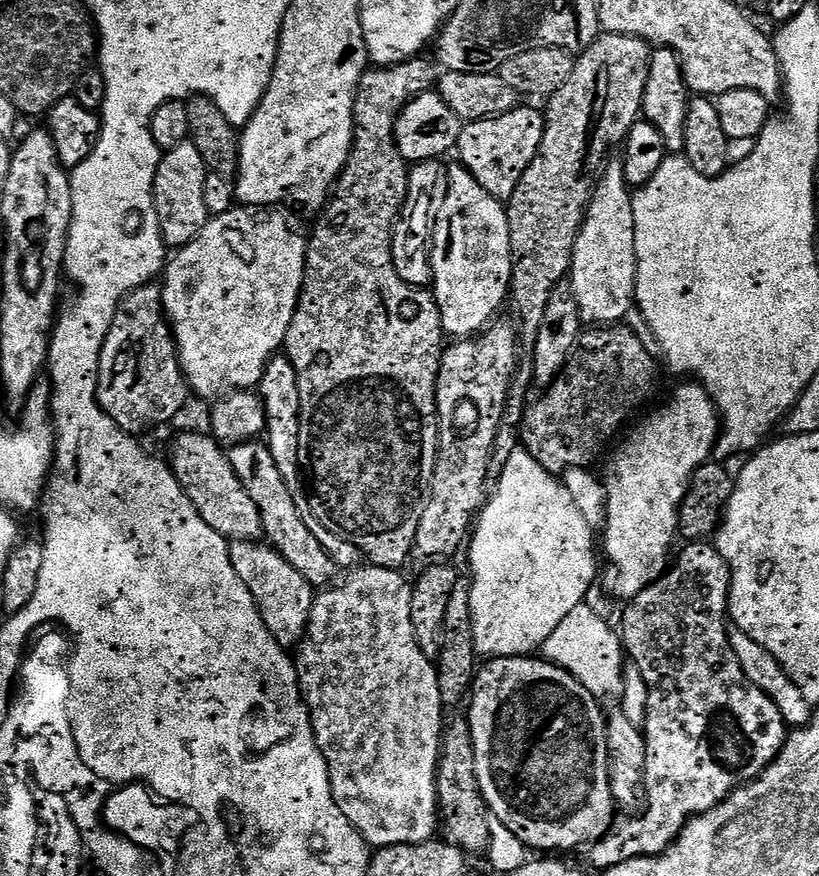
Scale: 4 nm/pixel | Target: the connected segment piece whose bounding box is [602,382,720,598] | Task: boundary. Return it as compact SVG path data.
M684 382L688 384L680 384L668 396L668 401L661 408L656 408L620 445L616 448L616 453L608 460L608 469L602 475L602 487L604 489L604 513L602 515L602 529L604 528L604 556L608 559L608 569L603 569L602 580L604 576L604 584L616 596L624 596L623 598L631 598L636 596L647 586L652 583L654 573L665 563L664 555L668 552L668 547L672 544L672 539L678 536L678 511L680 508L681 498L684 496L684 490L687 487L688 479L692 476L692 472L700 465L707 464L710 460L712 449L715 447L715 440L718 435L720 424L715 405L709 399L707 392L700 384L695 382Z

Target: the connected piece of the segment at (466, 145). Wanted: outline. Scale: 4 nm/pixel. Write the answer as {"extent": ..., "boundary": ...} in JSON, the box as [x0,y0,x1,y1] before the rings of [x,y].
{"extent":[454,106,544,198],"boundary":[[[517,106],[500,116],[465,123],[456,138],[454,148],[457,153],[460,151],[459,163],[489,194],[497,198],[503,197],[513,187],[518,169],[531,160],[540,147],[540,133],[544,131],[541,113],[524,107]]]}

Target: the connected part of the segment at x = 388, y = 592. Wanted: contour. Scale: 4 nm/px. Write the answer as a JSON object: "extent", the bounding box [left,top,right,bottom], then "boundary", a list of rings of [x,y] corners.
{"extent":[294,566,442,850],"boundary":[[[360,566],[355,570],[349,571],[348,576],[341,584],[333,583],[331,586],[325,587],[323,590],[315,593],[312,608],[308,611],[308,625],[304,629],[304,635],[299,641],[298,649],[300,653],[294,656],[294,671],[298,681],[298,691],[302,697],[302,703],[308,713],[308,719],[312,722],[312,737],[316,740],[317,750],[324,756],[324,765],[328,767],[328,786],[332,791],[332,800],[336,804],[336,808],[347,820],[352,823],[353,828],[359,832],[365,842],[373,849],[379,850],[389,848],[390,846],[398,846],[399,844],[424,844],[428,840],[433,839],[438,832],[438,805],[436,803],[436,769],[438,767],[438,751],[436,752],[436,723],[440,720],[440,708],[442,709],[442,701],[440,698],[440,687],[436,681],[436,670],[433,661],[430,659],[429,653],[423,652],[418,646],[416,636],[412,632],[412,623],[406,615],[406,604],[400,600],[400,575],[399,571],[390,568],[376,568],[371,566]]]}

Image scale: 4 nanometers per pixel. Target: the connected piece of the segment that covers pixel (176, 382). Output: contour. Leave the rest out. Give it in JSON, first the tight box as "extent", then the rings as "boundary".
{"extent":[96,286,190,434],"boundary":[[[143,286],[135,288],[134,291],[129,292],[116,308],[116,313],[112,319],[112,324],[108,328],[108,333],[104,339],[104,345],[100,351],[100,370],[96,373],[96,401],[100,403],[100,408],[105,412],[111,420],[117,424],[123,432],[129,434],[141,434],[140,432],[148,432],[151,428],[156,428],[159,424],[168,424],[180,411],[184,408],[184,403],[190,397],[190,390],[186,385],[183,373],[180,370],[178,361],[174,355],[174,341],[170,333],[169,327],[166,325],[166,318],[162,313],[162,301],[160,298],[160,291],[157,287]]]}

